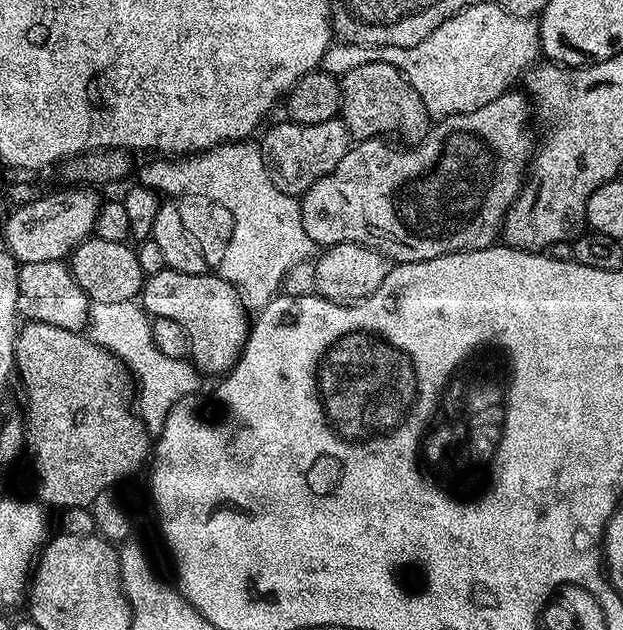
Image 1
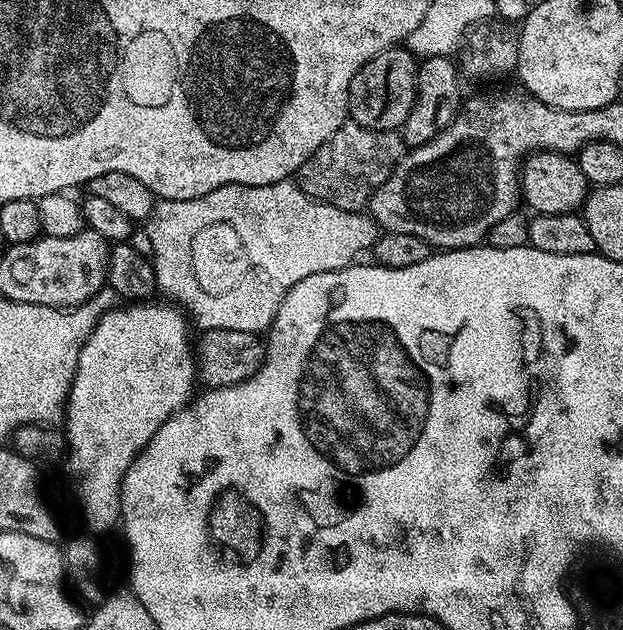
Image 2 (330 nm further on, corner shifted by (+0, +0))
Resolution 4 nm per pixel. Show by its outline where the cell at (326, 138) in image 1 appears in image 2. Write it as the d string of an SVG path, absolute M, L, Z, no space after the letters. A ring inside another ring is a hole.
M345 122L322 142L322 146L318 146L318 150L314 150L314 154L310 154L310 158L306 158L298 173L298 183L311 200L338 206L338 210L358 212L367 209L376 188L390 178L405 151L404 137L399 131L379 132Z

